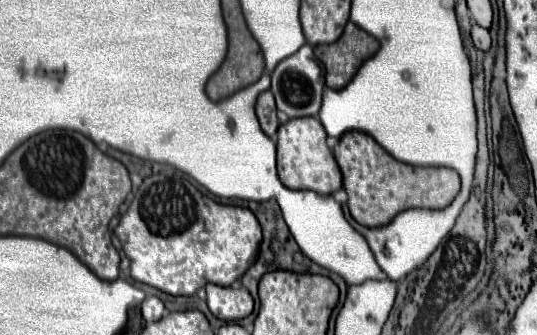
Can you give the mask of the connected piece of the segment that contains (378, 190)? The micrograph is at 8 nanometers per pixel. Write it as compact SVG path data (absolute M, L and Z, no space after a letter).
M362 131L344 133L334 147L334 157L342 171L350 215L366 227L386 225L396 213L412 207L442 209L456 197L460 189L460 177L454 169L414 167L408 163L400 163Z

